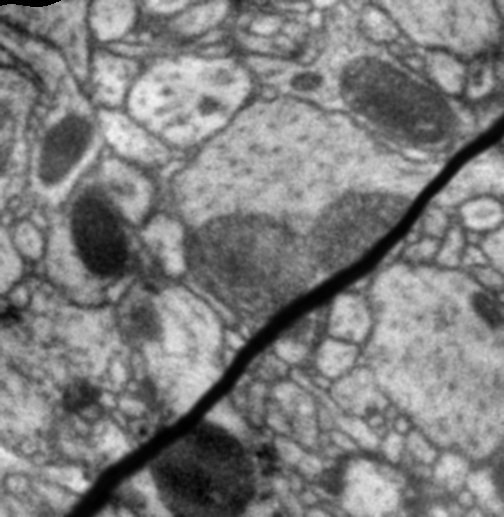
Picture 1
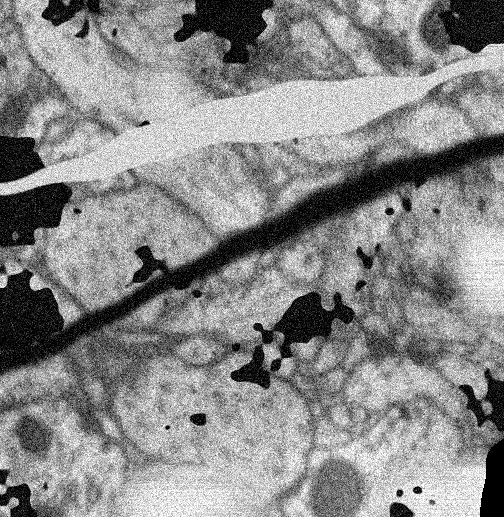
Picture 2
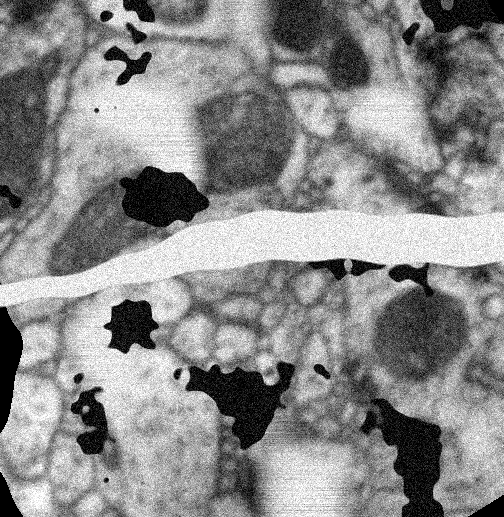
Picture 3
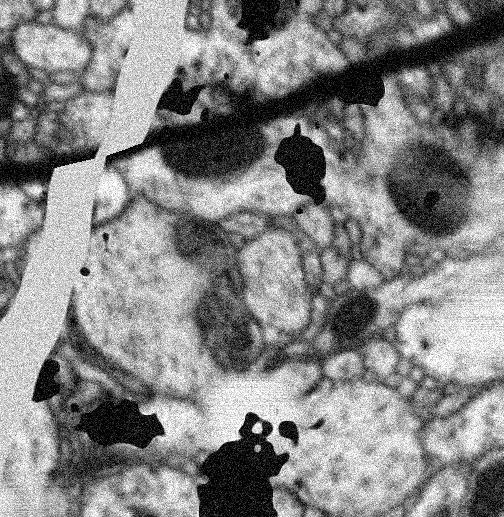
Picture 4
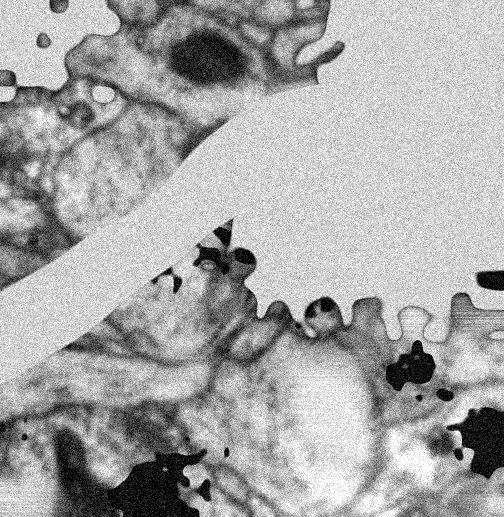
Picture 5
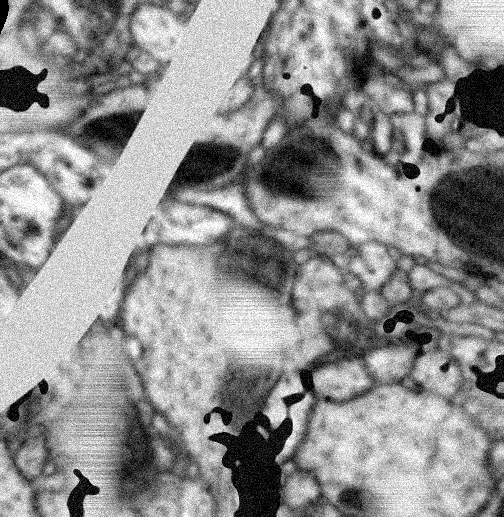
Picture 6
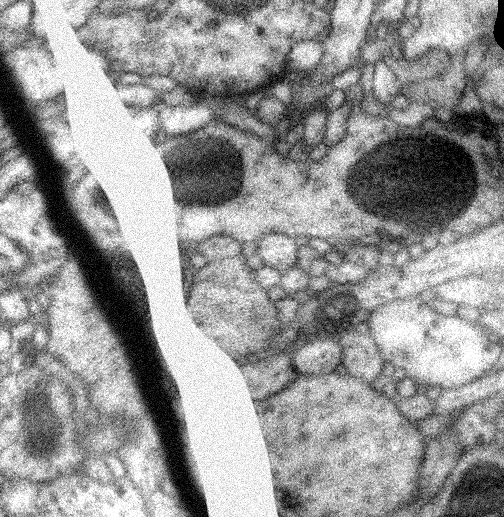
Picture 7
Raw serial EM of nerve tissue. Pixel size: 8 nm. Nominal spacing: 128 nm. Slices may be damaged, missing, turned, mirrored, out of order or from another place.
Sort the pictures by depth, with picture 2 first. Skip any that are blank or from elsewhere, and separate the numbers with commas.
2, 5, 4, 7, 6, 1, 3

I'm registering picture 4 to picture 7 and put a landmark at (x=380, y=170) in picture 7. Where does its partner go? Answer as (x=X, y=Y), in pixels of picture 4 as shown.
(x=402, y=167)

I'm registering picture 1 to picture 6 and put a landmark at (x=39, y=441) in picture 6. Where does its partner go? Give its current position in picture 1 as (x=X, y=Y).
(x=377, y=31)

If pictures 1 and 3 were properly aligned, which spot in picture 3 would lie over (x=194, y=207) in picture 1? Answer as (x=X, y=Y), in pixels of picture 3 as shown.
(x=245, y=75)

